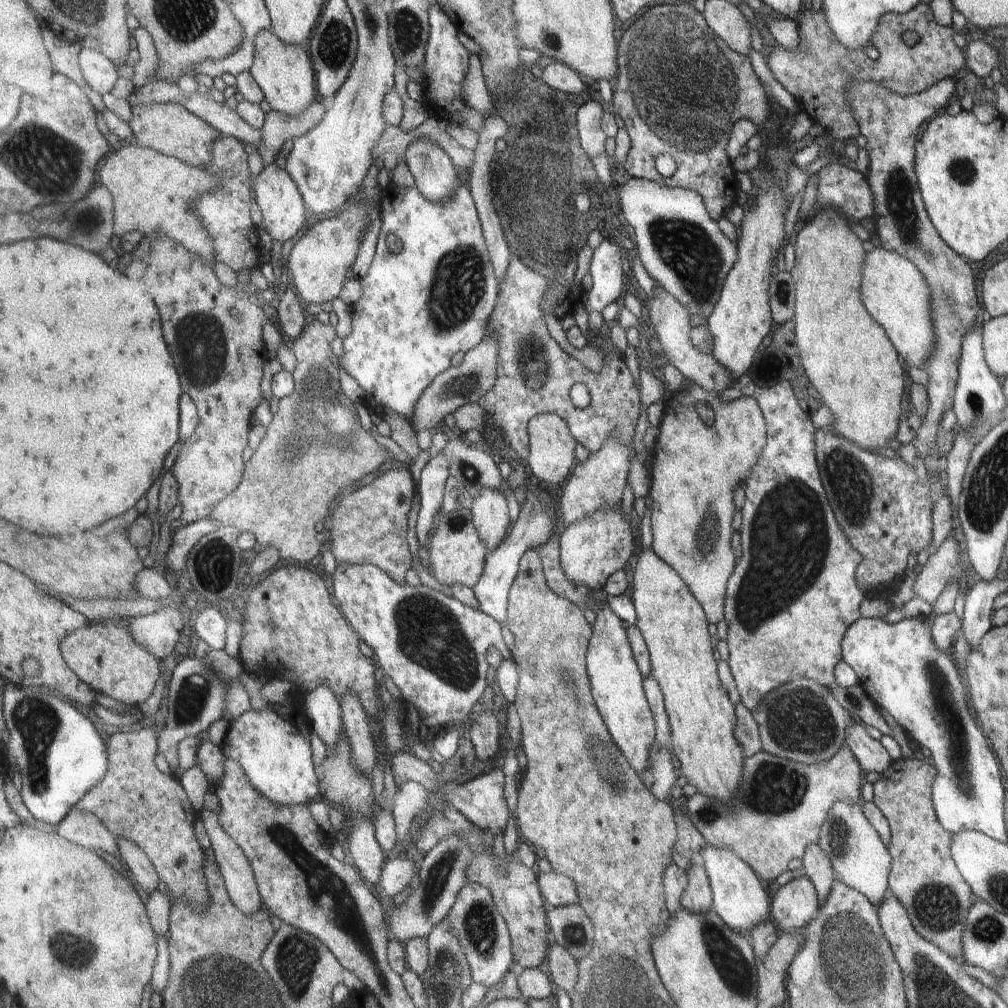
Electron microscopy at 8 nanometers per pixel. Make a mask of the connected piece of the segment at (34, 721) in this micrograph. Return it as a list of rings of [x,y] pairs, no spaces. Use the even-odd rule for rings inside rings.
[[[11,682],[7,683],[4,692],[4,714],[12,736],[8,744],[9,751],[17,759],[14,769],[20,771],[23,778],[21,797],[35,817],[35,823],[58,828],[77,804],[84,800],[87,792],[107,777],[111,770],[108,745],[100,730],[86,716],[86,711],[80,710],[72,701],[58,697],[42,687],[27,689]]]

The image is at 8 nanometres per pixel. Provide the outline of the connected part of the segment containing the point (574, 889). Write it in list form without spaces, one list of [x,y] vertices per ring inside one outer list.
[[[554,870],[551,873],[540,873],[539,883],[549,906],[569,907],[581,904],[579,886],[573,878]]]

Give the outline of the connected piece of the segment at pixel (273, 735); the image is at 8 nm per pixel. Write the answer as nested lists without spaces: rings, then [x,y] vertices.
[[[269,704],[265,711],[252,709],[231,723],[225,746],[226,756],[239,761],[251,783],[270,800],[291,807],[308,805],[324,793],[324,782],[315,763],[313,744],[292,722],[278,713],[281,706]]]

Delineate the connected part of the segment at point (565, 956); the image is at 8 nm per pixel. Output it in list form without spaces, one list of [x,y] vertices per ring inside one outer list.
[[[560,944],[550,948],[549,964],[553,980],[569,996],[574,996],[581,980],[581,963],[574,955]]]

